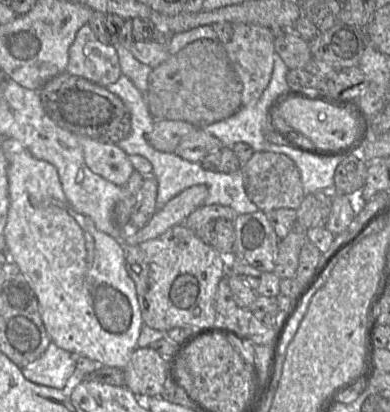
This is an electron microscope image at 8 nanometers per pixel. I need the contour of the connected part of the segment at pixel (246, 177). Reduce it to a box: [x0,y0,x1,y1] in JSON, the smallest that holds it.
[240,151,304,213]

